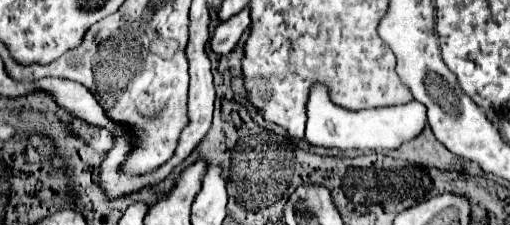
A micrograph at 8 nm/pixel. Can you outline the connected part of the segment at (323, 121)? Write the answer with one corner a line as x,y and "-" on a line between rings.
311,86
311,94
307,100
307,130
305,138
313,146
325,148
341,148
341,150
373,150
373,152
389,152
399,148
403,142
415,138
427,122
425,106
417,100
395,104
395,106
381,106
381,108
367,108
367,110
343,110
343,106
335,106
331,102
329,90
325,86

